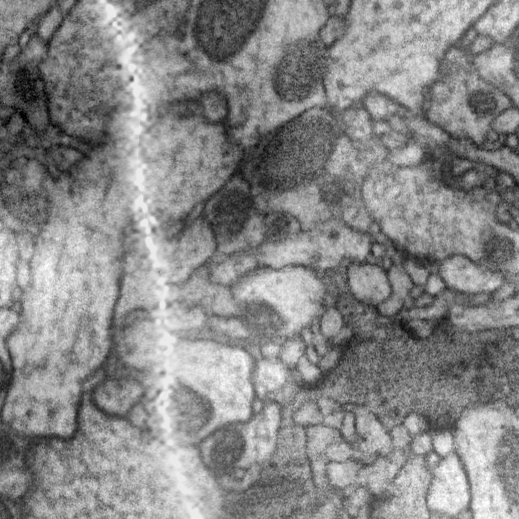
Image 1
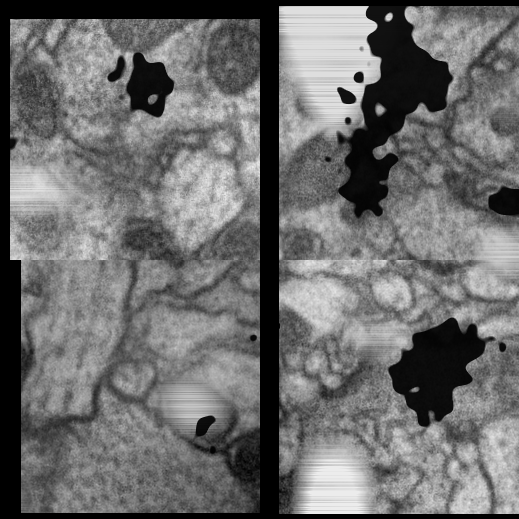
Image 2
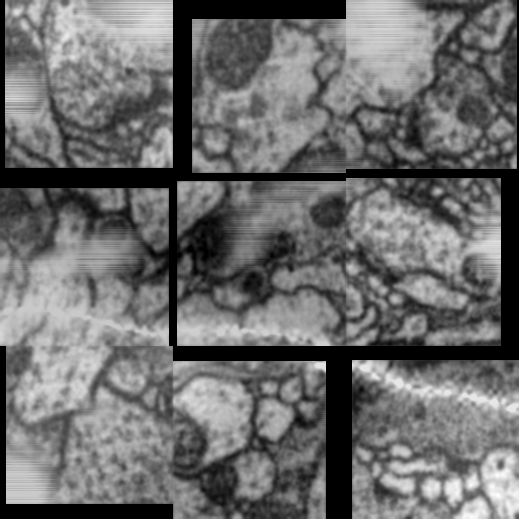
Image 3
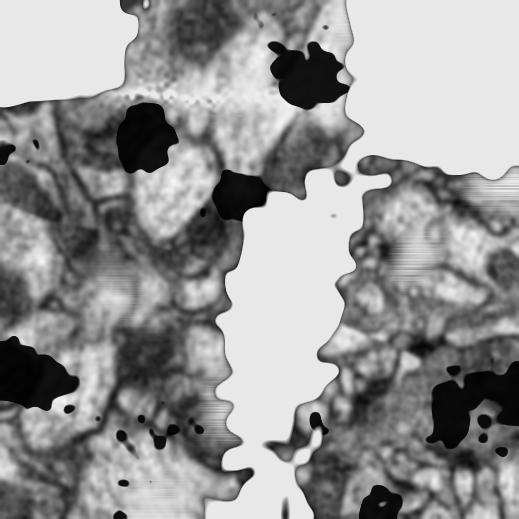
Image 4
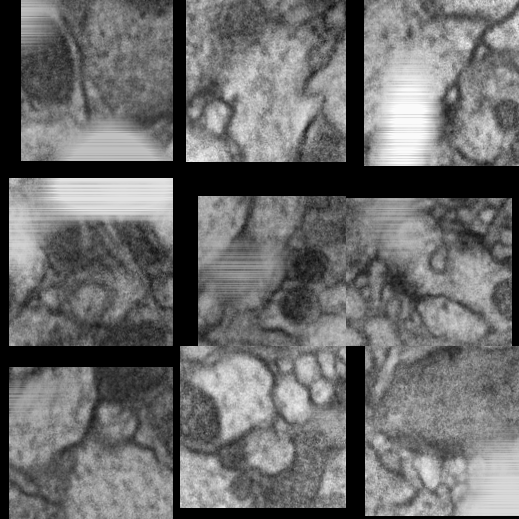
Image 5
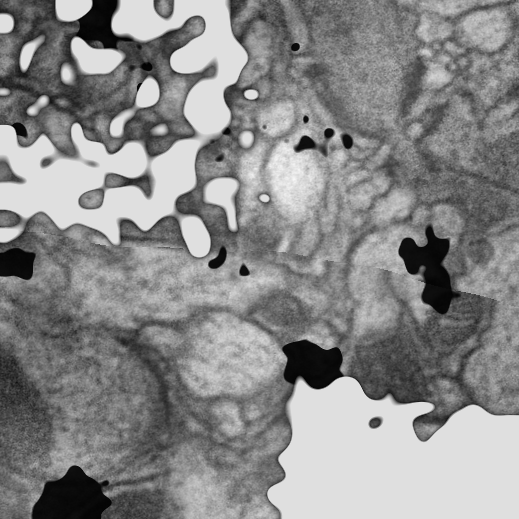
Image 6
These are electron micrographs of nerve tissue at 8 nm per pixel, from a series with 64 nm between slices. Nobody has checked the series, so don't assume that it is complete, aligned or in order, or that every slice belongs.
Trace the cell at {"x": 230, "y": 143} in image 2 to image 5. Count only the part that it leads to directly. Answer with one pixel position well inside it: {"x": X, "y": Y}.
{"x": 217, "y": 113}

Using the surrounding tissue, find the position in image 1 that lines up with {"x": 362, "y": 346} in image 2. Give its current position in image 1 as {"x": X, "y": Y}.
{"x": 340, "y": 340}

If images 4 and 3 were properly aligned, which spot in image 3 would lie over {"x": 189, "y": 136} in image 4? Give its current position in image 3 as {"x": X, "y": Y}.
{"x": 205, "y": 157}

